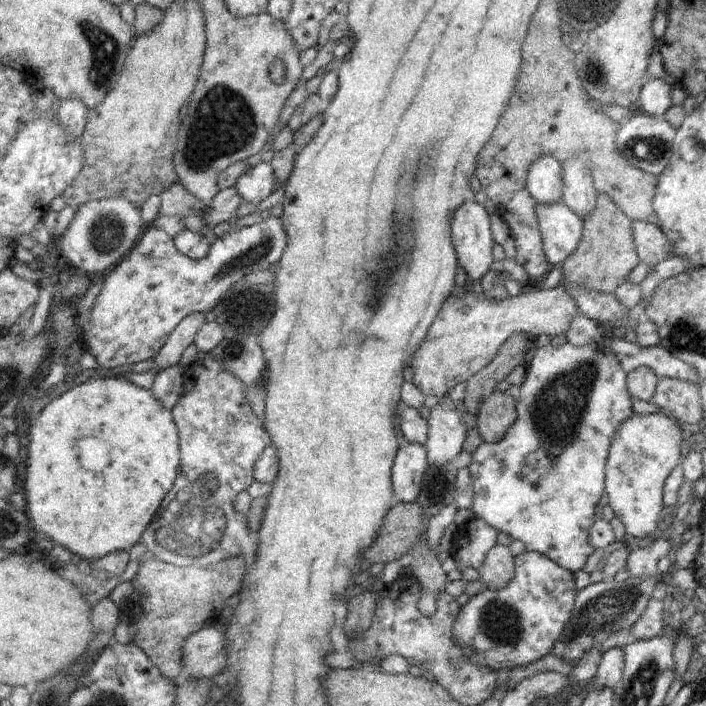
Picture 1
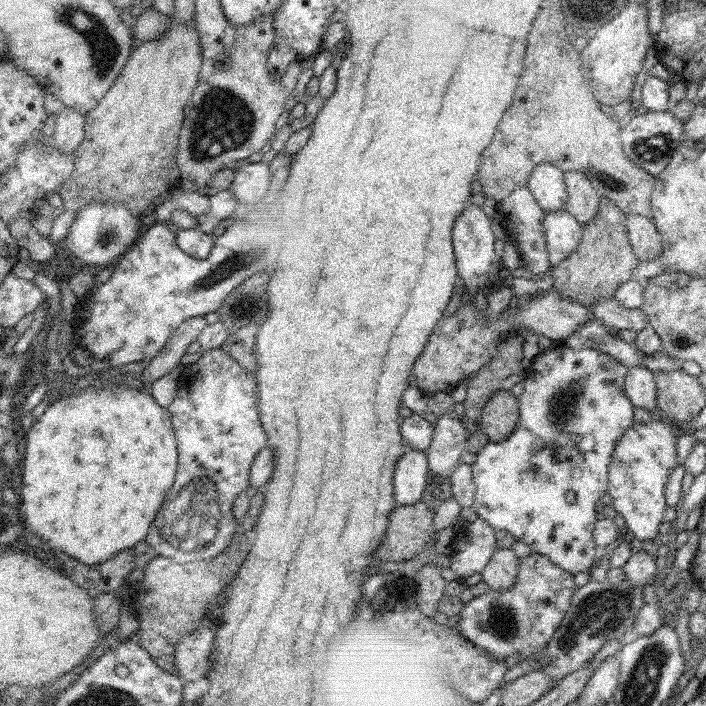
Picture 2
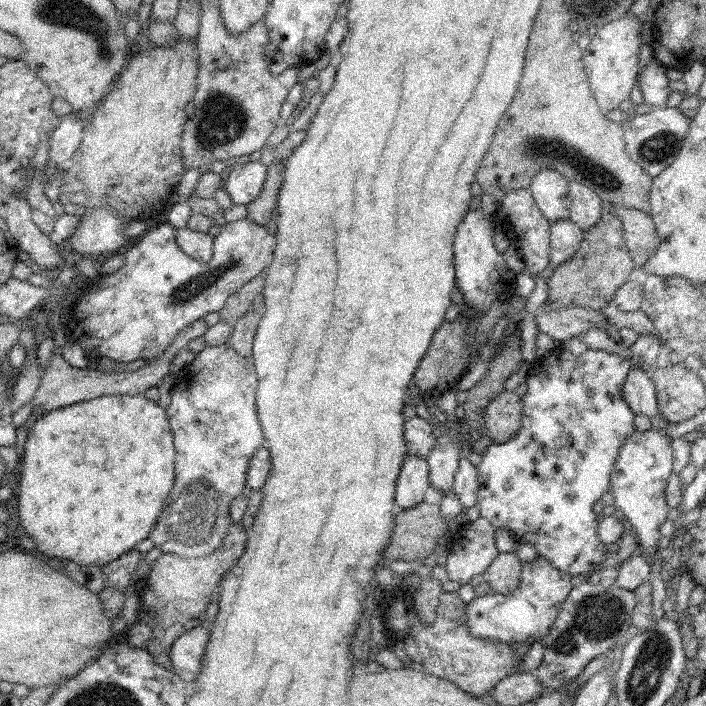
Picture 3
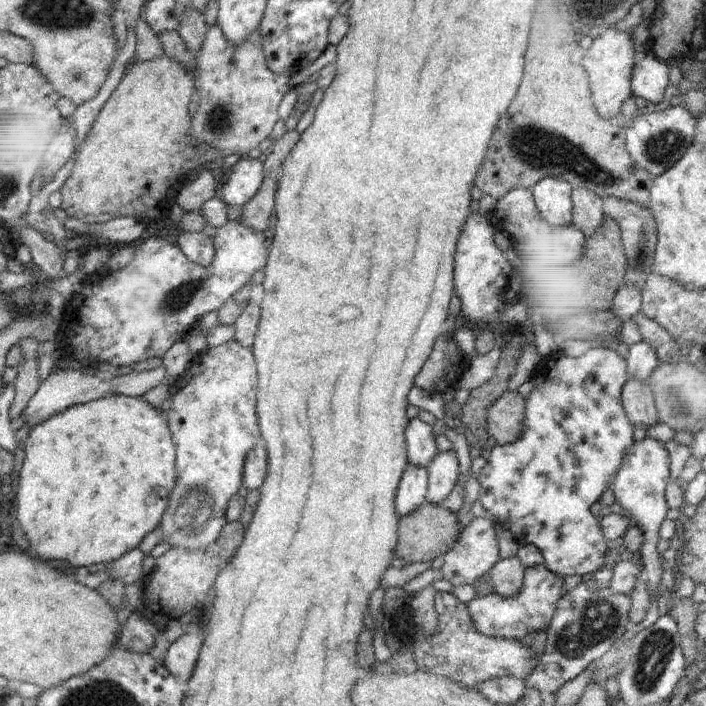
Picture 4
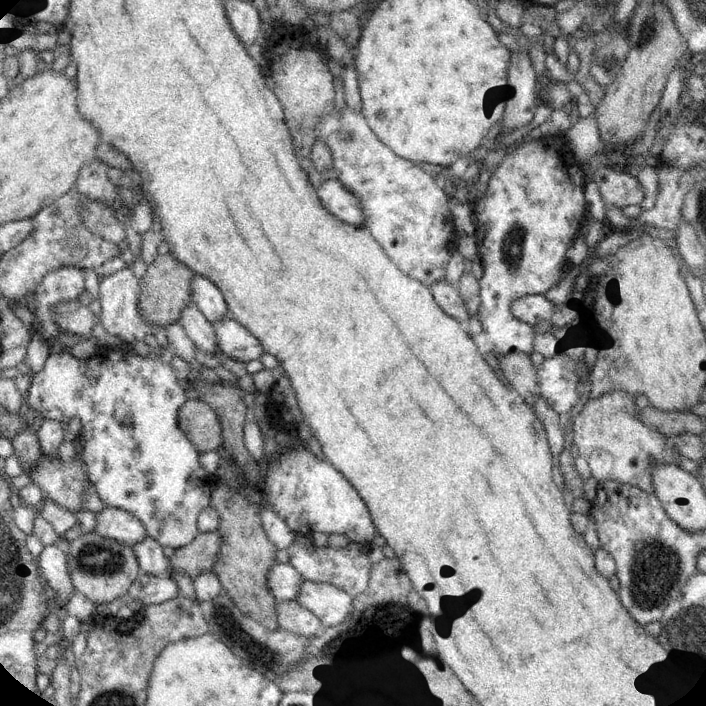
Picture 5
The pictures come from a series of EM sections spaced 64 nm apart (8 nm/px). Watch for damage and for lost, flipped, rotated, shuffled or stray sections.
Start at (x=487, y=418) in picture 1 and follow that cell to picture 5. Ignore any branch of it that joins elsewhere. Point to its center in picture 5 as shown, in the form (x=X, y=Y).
(x=198, y=423)

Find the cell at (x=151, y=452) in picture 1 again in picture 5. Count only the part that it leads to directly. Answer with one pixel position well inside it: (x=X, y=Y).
(x=430, y=71)

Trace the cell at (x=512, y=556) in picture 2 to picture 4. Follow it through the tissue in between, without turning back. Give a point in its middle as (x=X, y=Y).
(x=509, y=575)

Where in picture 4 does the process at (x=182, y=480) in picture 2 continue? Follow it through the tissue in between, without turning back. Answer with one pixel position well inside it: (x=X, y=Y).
(x=214, y=420)

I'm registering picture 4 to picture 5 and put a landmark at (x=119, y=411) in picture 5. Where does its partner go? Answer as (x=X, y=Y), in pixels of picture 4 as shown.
(x=553, y=488)

